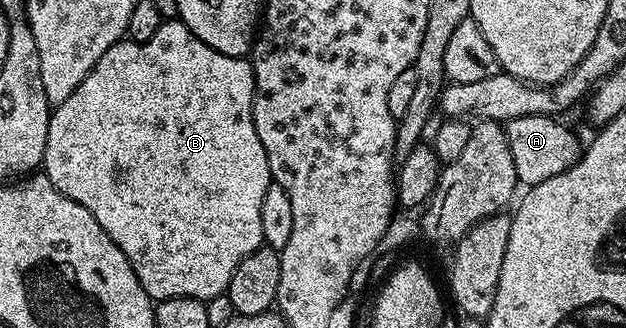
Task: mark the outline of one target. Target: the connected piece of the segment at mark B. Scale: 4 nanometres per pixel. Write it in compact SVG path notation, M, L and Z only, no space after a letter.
M164 20L161 28L150 40L133 42L124 40L113 44L97 64L73 88L73 96L65 100L60 106L54 107L49 120L49 136L43 153L42 173L46 174L50 182L62 194L69 196L69 200L77 200L81 208L88 210L105 228L105 232L125 252L133 272L137 272L137 280L141 280L141 288L156 303L170 298L196 298L199 302L207 302L227 293L229 280L233 280L233 272L237 272L237 264L245 260L253 251L264 245L261 232L261 199L273 184L269 160L265 156L265 148L261 148L261 140L257 136L257 128L253 120L251 105L255 102L255 77L253 68L247 58L225 56L209 44L205 44L183 22L178 20Z

